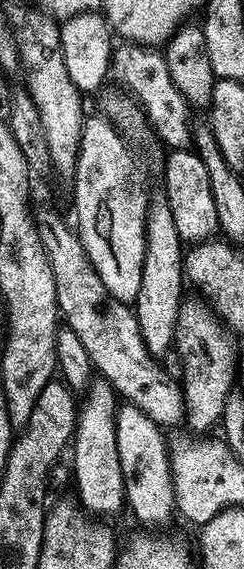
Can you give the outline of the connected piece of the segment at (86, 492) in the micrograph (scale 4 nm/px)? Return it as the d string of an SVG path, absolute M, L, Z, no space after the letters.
M98 379L87 386L82 396L76 409L75 433L72 437L77 498L81 506L91 514L114 513L125 502L125 483L115 433L118 408L116 393L109 382Z

